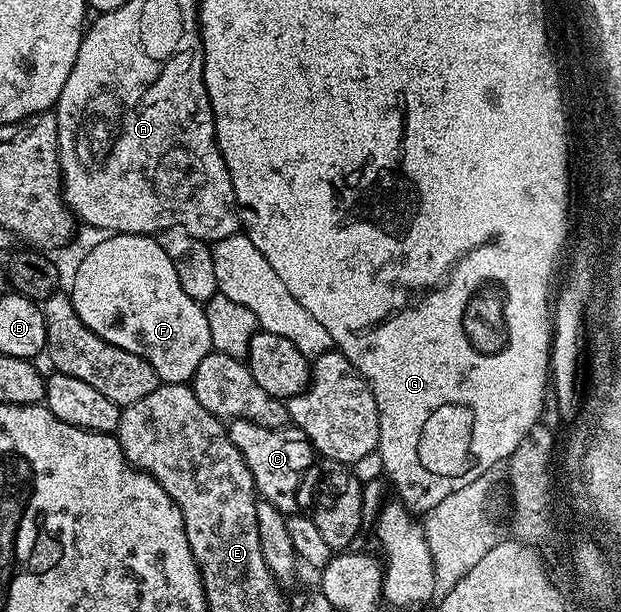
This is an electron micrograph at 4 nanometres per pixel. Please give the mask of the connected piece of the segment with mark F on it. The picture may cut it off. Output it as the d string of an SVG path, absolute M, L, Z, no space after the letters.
M116 233L103 237L106 238L103 241L96 242L83 255L82 262L79 263L78 270L74 273L74 282L71 283L70 289L68 288L68 296L76 315L80 315L83 323L92 331L96 331L96 335L100 335L108 343L112 343L124 351L132 351L132 355L140 355L140 359L147 361L152 367L152 371L156 371L161 384L185 385L193 382L196 367L200 367L200 359L204 359L212 351L212 331L208 331L208 315L203 302L192 299L192 295L188 295L188 291L184 291L184 287L180 283L180 275L176 275L176 267L172 263L172 259L168 259L165 244L157 236L144 233Z

